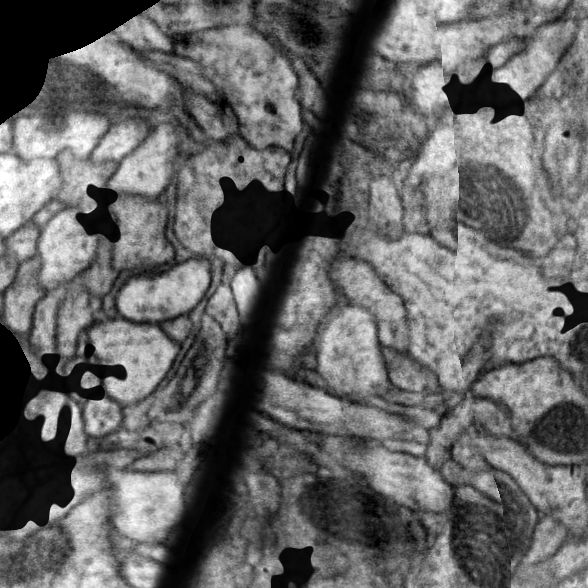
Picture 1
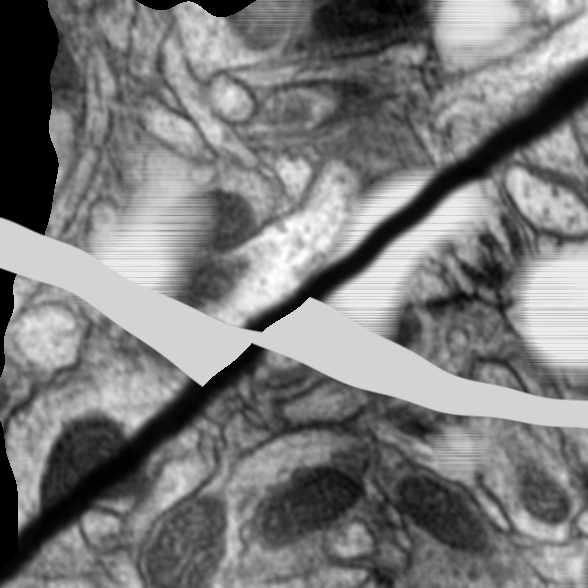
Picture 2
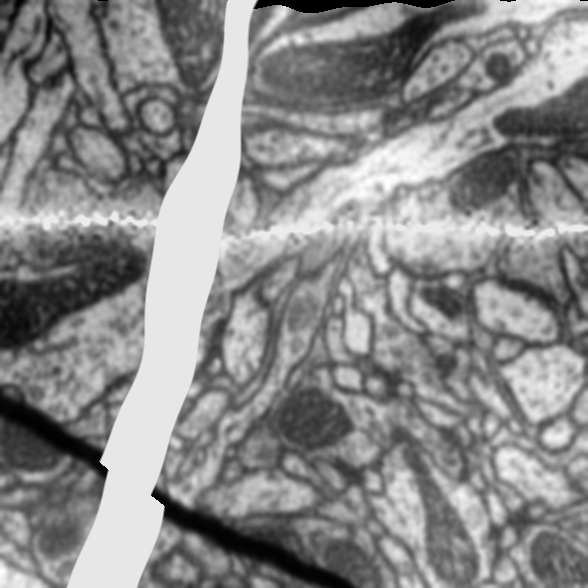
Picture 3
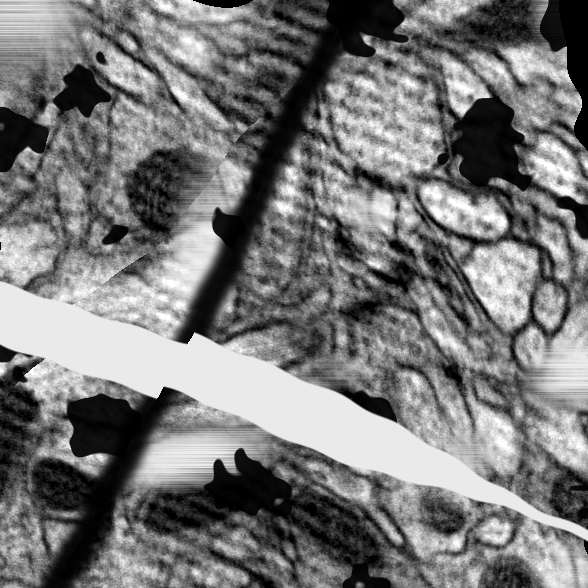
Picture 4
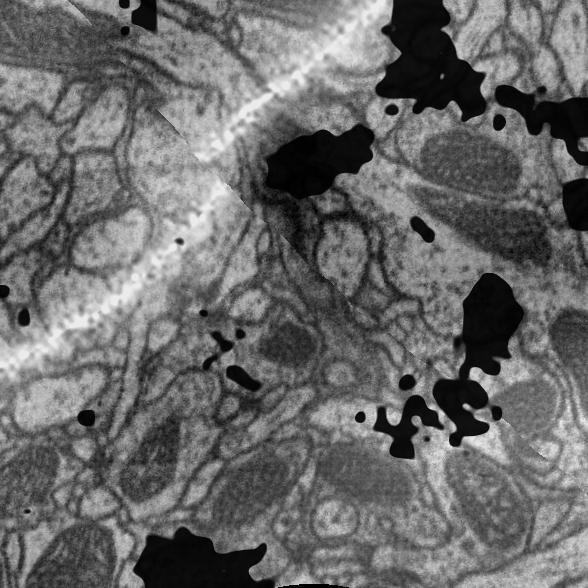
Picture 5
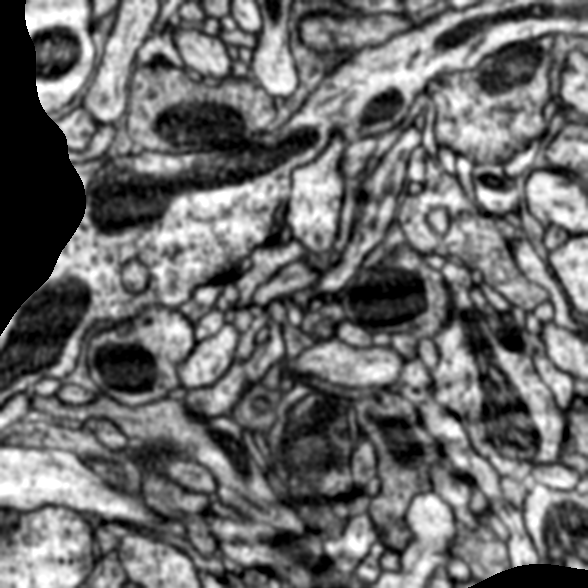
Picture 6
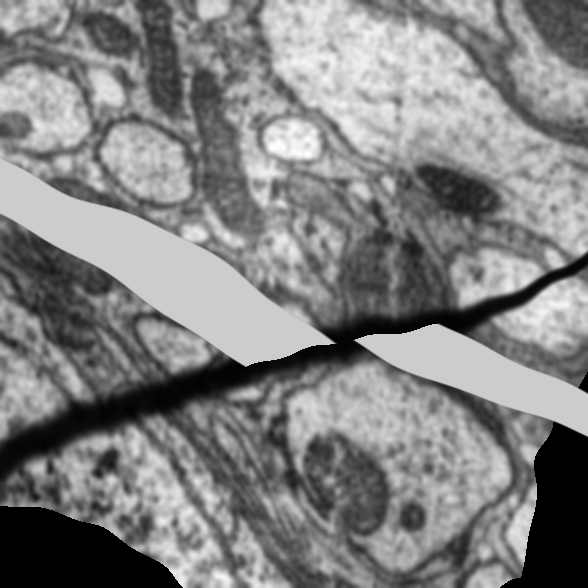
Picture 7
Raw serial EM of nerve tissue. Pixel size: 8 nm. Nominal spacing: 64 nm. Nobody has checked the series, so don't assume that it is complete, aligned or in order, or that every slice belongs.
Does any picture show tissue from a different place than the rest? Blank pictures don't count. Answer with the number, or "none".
7

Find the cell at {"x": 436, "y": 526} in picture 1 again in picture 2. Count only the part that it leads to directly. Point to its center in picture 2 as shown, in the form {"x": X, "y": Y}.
{"x": 250, "y": 504}

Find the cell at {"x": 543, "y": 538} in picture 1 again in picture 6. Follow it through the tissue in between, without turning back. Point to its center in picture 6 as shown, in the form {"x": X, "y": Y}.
{"x": 108, "y": 435}

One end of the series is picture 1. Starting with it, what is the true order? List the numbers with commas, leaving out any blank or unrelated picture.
1, 4, 2, 5, 3, 6

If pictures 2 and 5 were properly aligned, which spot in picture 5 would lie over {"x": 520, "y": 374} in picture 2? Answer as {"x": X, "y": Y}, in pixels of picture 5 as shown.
{"x": 165, "y": 385}

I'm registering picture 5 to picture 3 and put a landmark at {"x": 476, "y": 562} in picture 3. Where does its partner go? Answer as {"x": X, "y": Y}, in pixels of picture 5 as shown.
{"x": 121, "y": 473}

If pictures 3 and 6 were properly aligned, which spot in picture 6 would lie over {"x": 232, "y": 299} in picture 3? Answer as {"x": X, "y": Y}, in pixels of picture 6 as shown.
{"x": 295, "y": 178}

